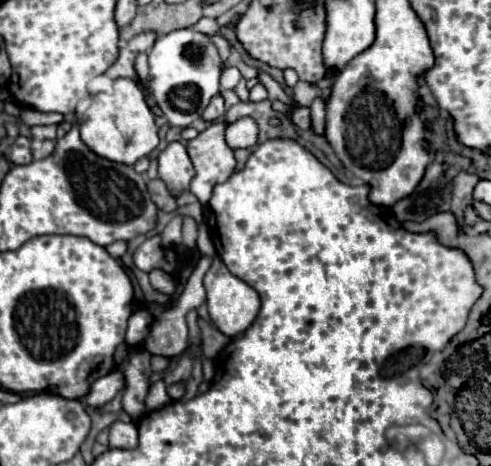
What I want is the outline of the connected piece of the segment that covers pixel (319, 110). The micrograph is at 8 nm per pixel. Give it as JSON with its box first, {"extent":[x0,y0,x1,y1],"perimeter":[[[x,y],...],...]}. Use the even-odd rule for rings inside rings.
{"extent":[311,98,327,136],"perimeter":[[[317,98],[311,104],[311,130],[317,136],[325,136],[325,114],[327,114],[327,106],[321,98]]]}

